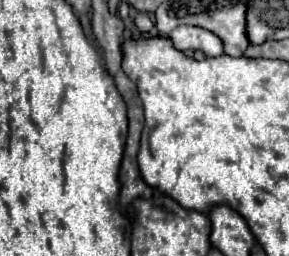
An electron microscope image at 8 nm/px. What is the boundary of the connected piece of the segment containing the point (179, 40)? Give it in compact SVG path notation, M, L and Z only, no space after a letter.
M182 25L182 27L176 27L170 37L174 41L174 47L178 47L180 51L202 49L208 57L216 57L216 55L224 53L222 39L218 39L218 35L214 35L212 31L206 31L202 27Z

